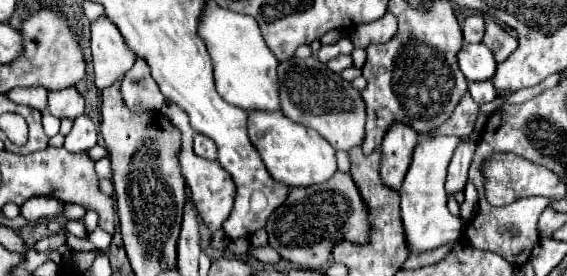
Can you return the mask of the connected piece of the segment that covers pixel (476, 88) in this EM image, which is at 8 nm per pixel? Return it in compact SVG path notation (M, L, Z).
M492 80L488 82L474 82L468 86L472 98L478 102L478 104L484 104L484 102L492 102L496 98L496 88L492 88Z

